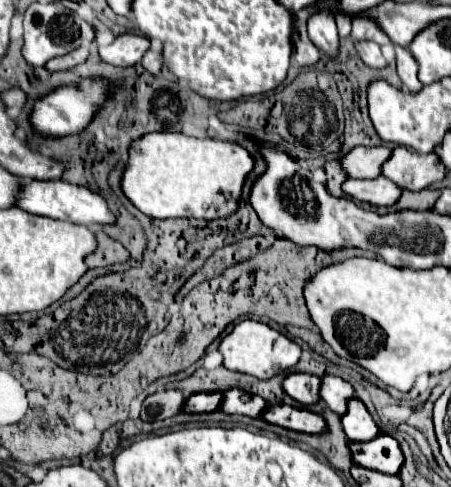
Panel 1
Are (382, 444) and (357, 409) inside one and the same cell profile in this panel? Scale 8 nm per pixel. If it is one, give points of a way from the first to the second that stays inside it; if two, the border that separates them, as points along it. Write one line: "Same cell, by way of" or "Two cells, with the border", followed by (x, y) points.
Two cells, with the border (350, 442), (367, 442), (371, 439), (375, 439), (377, 435), (380, 435), (382, 433)

